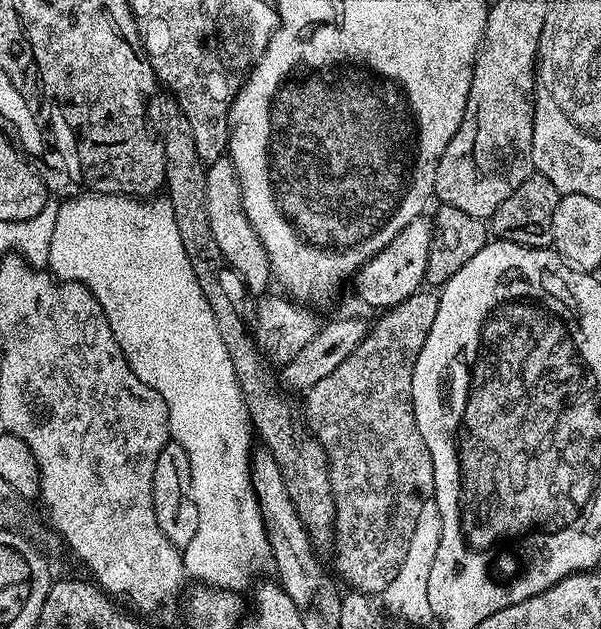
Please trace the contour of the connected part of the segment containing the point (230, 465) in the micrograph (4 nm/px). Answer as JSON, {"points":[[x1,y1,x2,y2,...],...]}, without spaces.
{"points":[[90,193,83,197,70,197,62,200,58,207,55,231,52,232,50,259,47,266,48,272,52,273,59,281,77,281,86,285,95,295,95,299,103,307,103,311,109,320,111,331,135,375,147,387,151,387,167,403,167,415,169,416,169,436,176,444,187,451,191,459,191,495,195,499,195,508,199,511,199,527,195,530,195,536,191,543,183,550,185,559,185,571,190,578,210,589,231,589,239,591,247,584,260,569,269,569,271,554,269,552,269,536,265,530,265,524,259,511,259,503,255,499,255,491,251,483,251,471,249,459,251,456,251,444,249,445,249,433,251,437,251,425,245,412,245,400,241,397,241,388,235,375,235,367,231,363,231,355,227,355,227,347,223,347,223,339,219,335,219,326,215,324,215,315,211,315,211,303,207,303,207,295,199,288,199,279,195,279,195,271,191,271,191,259,187,259,187,251,183,251,183,239,179,239,179,227,175,223,175,211,171,211,171,203,167,199,138,199,119,193]]}

